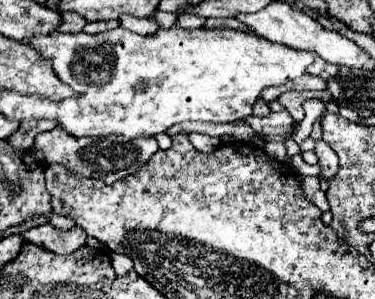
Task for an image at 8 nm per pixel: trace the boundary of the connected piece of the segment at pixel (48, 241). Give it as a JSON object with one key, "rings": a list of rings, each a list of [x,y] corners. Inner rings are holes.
{"rings":[[[44,223],[40,227],[32,227],[20,235],[30,243],[42,245],[54,253],[64,253],[64,255],[86,245],[86,237],[88,237],[86,231],[80,227],[74,227],[70,231],[58,231],[48,223]]]}

